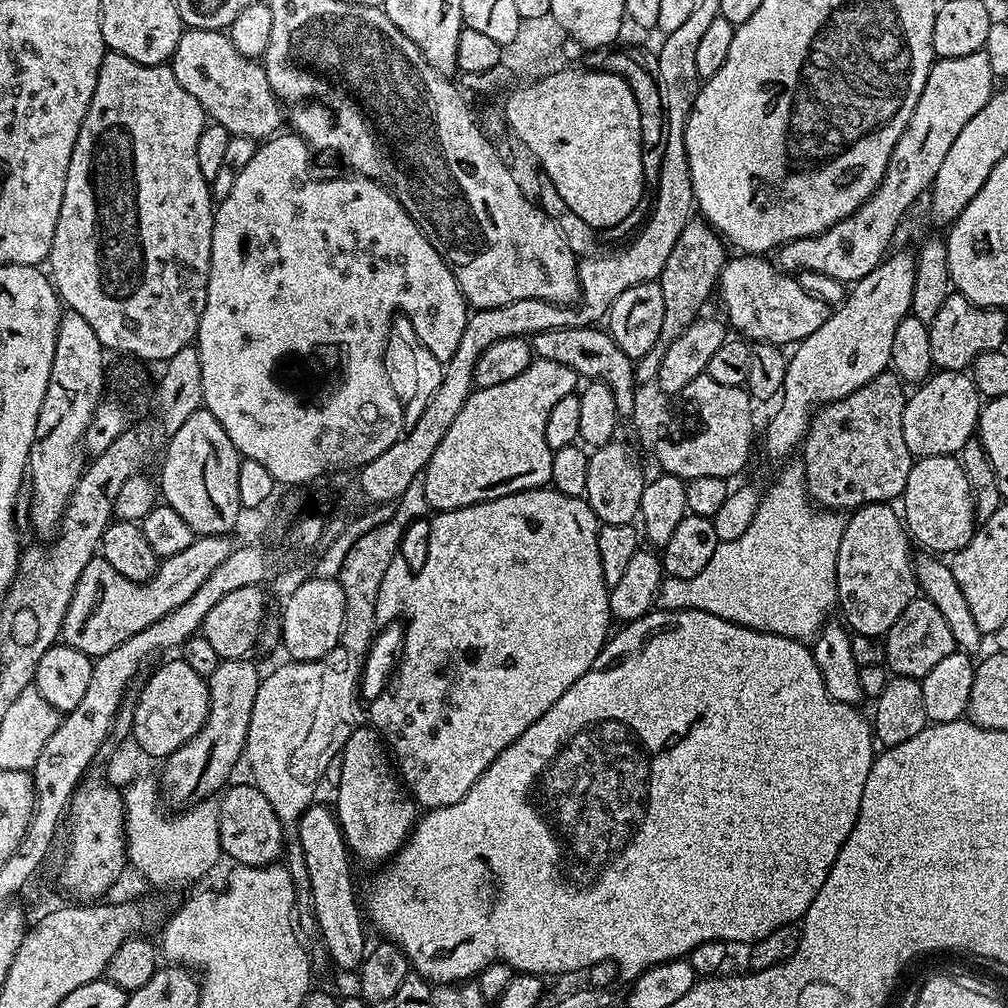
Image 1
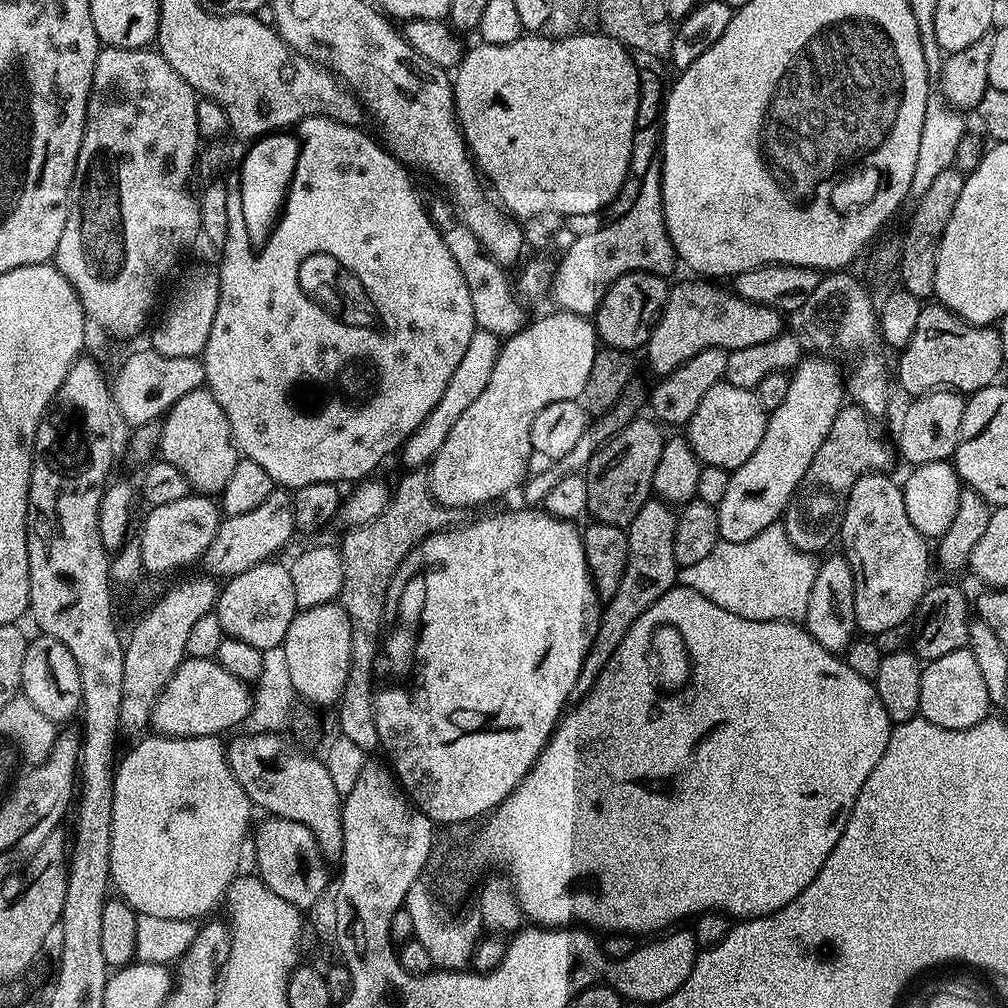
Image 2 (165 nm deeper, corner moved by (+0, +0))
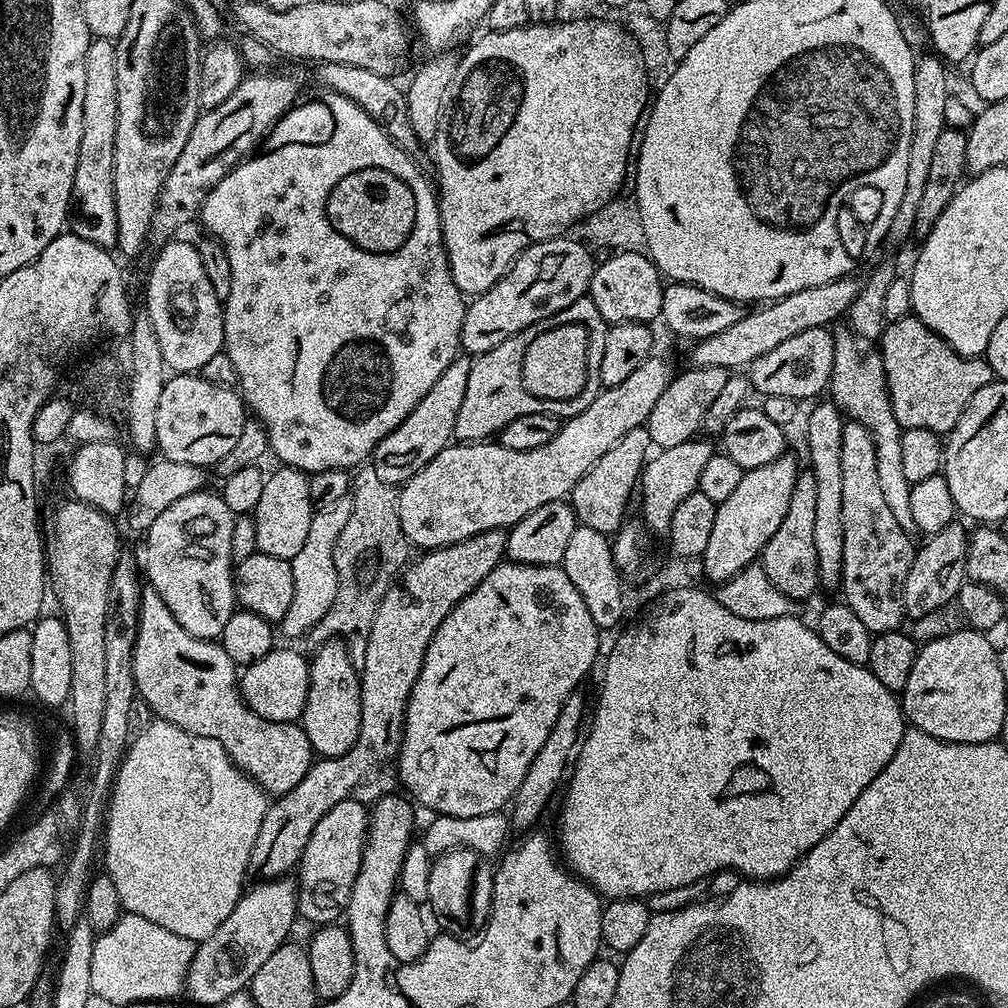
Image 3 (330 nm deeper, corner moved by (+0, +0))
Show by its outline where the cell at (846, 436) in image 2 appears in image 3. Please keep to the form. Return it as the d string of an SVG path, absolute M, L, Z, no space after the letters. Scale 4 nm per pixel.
M801 471L796 478L794 494L790 494L790 506L786 509L786 518L782 518L782 526L778 526L778 530L774 530L774 538L770 538L770 542L766 542L764 551L758 557L758 563L766 570L766 576L793 602L806 599L815 588L821 587L818 550L814 546L816 501L815 478L811 471Z

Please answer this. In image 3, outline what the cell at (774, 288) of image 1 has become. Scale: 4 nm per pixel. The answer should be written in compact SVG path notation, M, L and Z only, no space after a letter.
M649 356L642 366L638 366L638 370L634 370L634 374L618 382L618 386L601 390L594 402L586 406L586 410L577 416L567 417L561 423L558 434L554 434L546 446L534 446L534 450L510 450L503 448L499 442L453 442L434 454L434 458L430 458L430 462L426 462L426 466L422 466L422 470L418 470L418 474L414 474L414 478L399 489L396 509L404 539L409 545L416 547L417 544L420 550L448 547L484 531L495 528L508 530L540 506L565 499L582 474L586 474L586 470L590 470L590 466L594 466L594 462L598 462L598 458L602 458L610 446L622 442L630 430L647 425L654 402L662 398L662 390L670 386L674 375L674 368L666 361L659 360L658 356Z

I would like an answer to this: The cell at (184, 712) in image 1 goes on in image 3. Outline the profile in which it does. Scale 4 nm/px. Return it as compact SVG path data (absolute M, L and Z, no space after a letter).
M273 647L272 651L266 654L266 658L258 658L258 662L247 665L239 673L240 697L250 710L254 710L254 714L270 722L290 724L299 721L304 715L306 694L310 686L308 665L309 661L306 656L304 660L302 653L295 652L292 648Z

